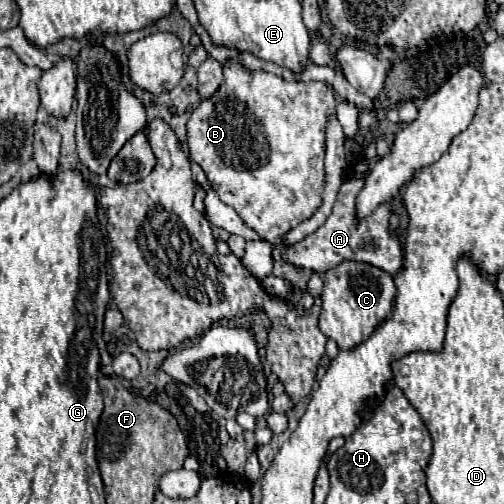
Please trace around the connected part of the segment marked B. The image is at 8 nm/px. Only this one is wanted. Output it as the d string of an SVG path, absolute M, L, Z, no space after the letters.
M236 58L224 66L224 82L216 96L206 98L188 120L190 160L196 162L210 180L220 200L232 206L246 226L254 228L266 242L276 246L274 260L282 258L282 236L308 220L322 204L326 120L336 114L338 96L326 82L286 82L266 70L246 70Z

